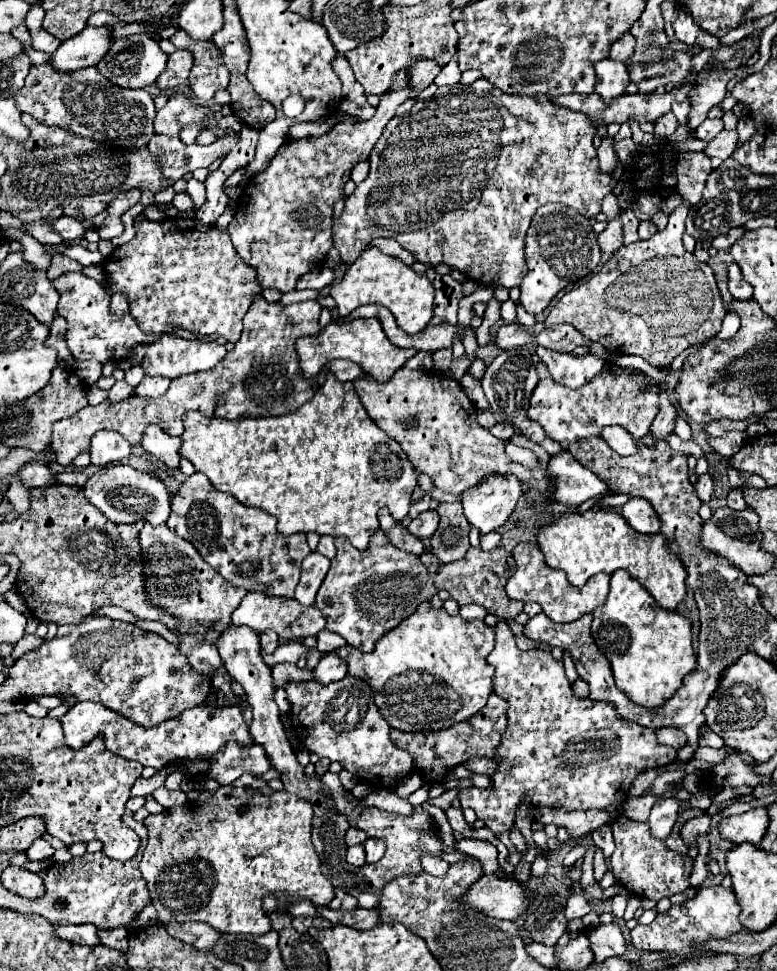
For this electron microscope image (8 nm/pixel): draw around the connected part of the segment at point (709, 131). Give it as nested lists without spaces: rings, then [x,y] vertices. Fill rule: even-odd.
[[[705,119],[697,129],[695,129],[695,137],[699,139],[713,139],[723,131],[723,121],[721,119]]]

